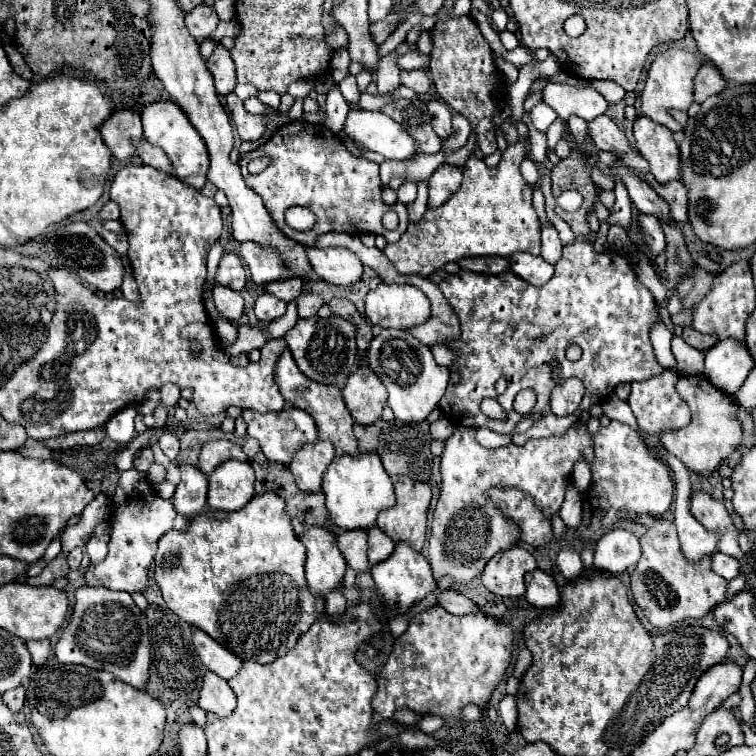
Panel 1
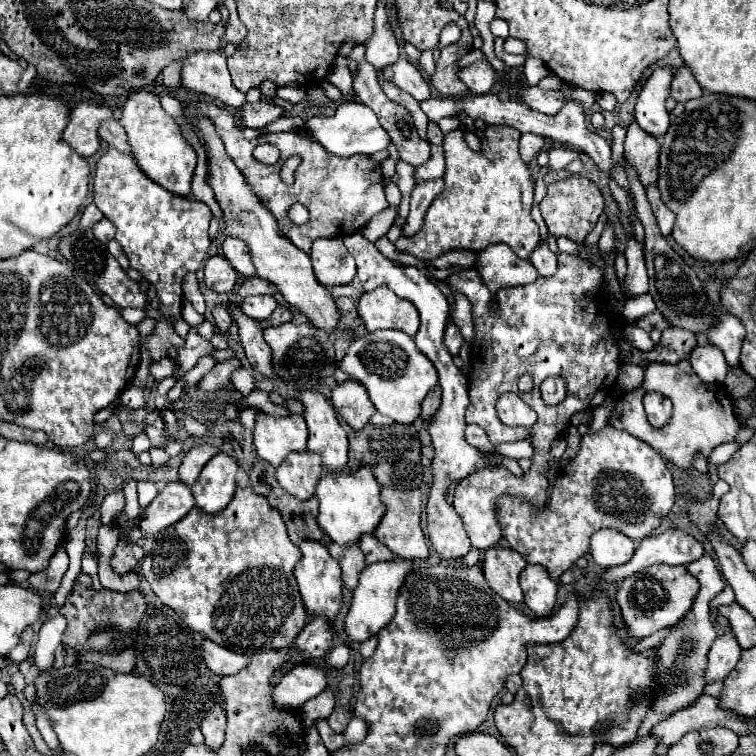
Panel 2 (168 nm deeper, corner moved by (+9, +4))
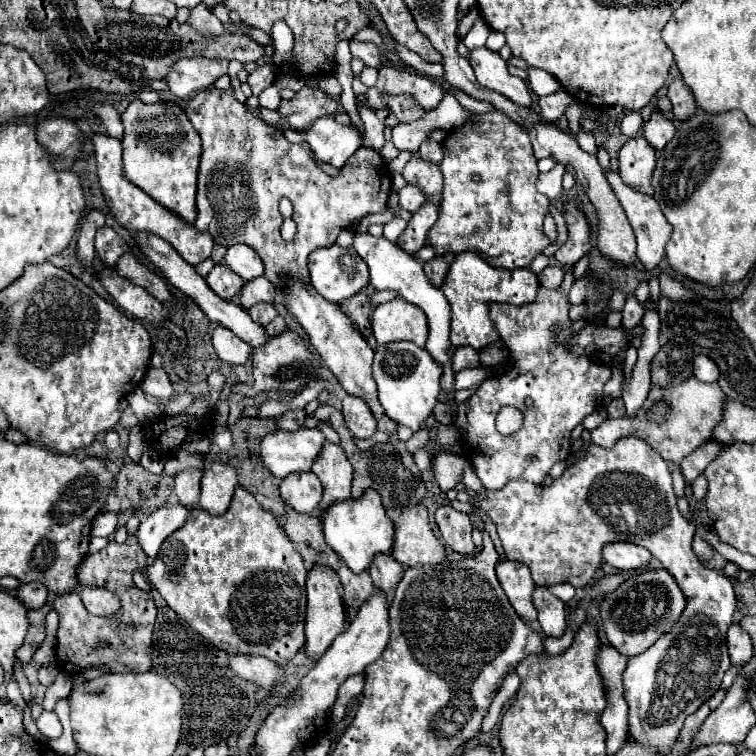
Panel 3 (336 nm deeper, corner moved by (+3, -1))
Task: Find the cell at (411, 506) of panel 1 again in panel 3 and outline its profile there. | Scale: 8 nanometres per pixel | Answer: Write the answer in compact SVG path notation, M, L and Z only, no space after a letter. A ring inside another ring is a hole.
M424 504L390 508L388 516L394 520L396 528L392 556L398 562L404 566L422 566L446 560L446 548L434 536Z

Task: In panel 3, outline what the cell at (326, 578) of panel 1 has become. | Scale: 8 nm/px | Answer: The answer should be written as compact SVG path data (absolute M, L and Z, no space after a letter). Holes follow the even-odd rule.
M316 564L306 578L306 592L308 592L308 610L306 610L306 644L304 650L310 658L320 658L328 646L334 642L338 634L346 630L346 610L342 600L342 582L338 574L322 564Z

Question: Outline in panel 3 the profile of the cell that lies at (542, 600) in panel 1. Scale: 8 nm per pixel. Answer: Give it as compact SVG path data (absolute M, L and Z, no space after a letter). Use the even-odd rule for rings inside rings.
M536 586L532 602L538 610L538 622L546 636L562 636L566 630L566 604L546 586Z

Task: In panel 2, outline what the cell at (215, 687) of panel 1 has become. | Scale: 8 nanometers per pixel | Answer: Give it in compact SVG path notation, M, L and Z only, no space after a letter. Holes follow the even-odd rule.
M216 703L214 711L206 715L206 719L200 725L200 731L204 733L204 745L210 747L210 751L218 751L224 743L224 731L226 731L226 713L222 711L222 705Z

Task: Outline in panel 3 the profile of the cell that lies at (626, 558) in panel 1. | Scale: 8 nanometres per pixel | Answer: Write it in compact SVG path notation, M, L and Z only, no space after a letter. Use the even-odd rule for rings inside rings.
M612 542L612 544L606 544L602 548L602 558L618 568L618 570L634 570L634 568L640 568L644 562L652 562L652 554L642 548L642 546L636 546L636 544L630 544L630 542Z

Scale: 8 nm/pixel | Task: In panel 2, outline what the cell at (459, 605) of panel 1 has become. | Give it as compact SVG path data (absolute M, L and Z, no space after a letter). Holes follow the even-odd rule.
M394 559L394 561L384 561L376 565L368 565L362 575L360 575L360 585L354 591L350 611L344 619L344 631L350 641L362 643L370 639L372 635L378 635L382 627L386 627L394 615L394 603L398 597L398 591L404 583L404 577L412 571L412 561L404 559Z

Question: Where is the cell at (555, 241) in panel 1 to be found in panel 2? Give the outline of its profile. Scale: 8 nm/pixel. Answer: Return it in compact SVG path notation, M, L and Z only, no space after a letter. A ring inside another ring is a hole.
M538 245L530 261L542 277L552 277L552 273L556 273L556 255L548 249L548 245Z

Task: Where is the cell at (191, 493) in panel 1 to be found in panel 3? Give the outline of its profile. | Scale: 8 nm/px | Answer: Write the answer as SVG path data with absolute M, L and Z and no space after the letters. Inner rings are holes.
M174 502L170 506L156 508L138 528L136 538L146 552L146 556L154 558L162 546L162 542L174 534L178 528L182 528L188 520L188 508L180 502Z

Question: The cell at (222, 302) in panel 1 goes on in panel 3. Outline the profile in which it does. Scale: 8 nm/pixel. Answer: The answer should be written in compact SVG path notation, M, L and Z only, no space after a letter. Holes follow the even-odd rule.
M216 326L214 334L212 334L212 344L214 344L216 354L232 366L246 364L252 354L252 348L224 326Z

